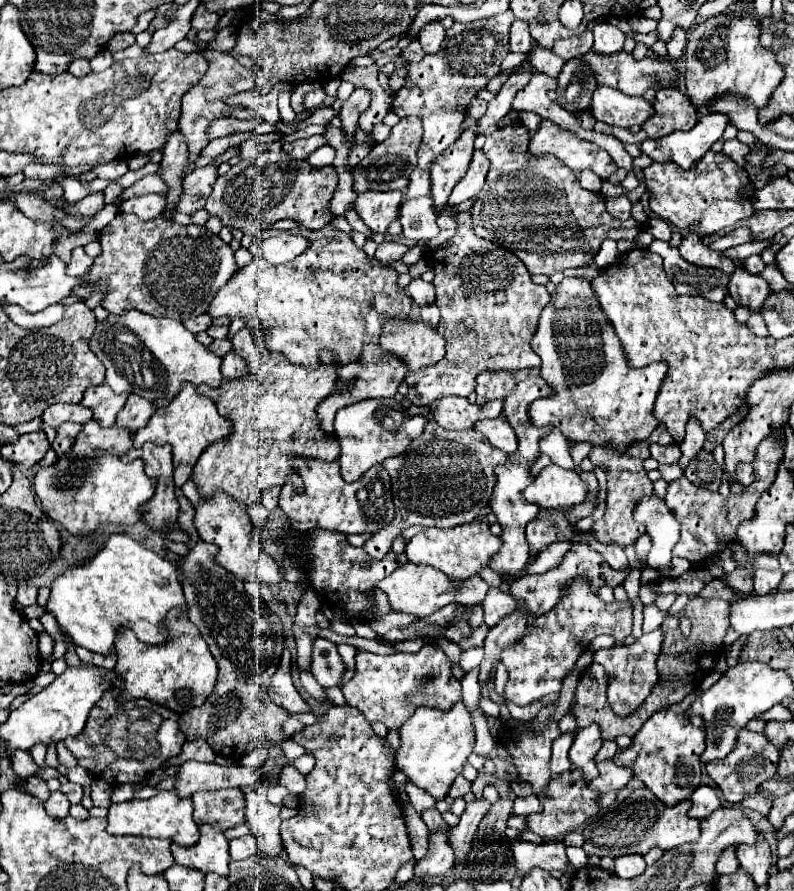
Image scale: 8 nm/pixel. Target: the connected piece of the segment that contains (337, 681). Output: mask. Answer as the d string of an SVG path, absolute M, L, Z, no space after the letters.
M315 639L311 673L323 687L341 687L341 677L347 671L345 661L337 653L337 645L327 639Z

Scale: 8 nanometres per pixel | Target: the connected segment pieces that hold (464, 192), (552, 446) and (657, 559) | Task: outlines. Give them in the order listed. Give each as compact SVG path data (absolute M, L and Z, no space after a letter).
M475 149L473 161L469 165L467 175L455 185L455 189L451 191L447 203L449 205L459 205L459 203L463 203L463 201L467 201L471 197L477 197L477 193L481 191L481 187L485 183L489 165L491 165L491 161L485 157L485 153L481 149Z
M551 431L541 443L541 453L549 455L551 457L551 463L557 463L557 465L565 465L565 469L573 469L573 459L569 457L569 445L567 445L567 439L563 435L559 435L559 431Z
M655 493L647 499L643 499L635 507L635 521L643 523L647 529L647 535L651 537L651 553L649 553L649 565L655 569L671 569L671 549L680 539L680 524L673 513L667 509L665 501L659 499Z

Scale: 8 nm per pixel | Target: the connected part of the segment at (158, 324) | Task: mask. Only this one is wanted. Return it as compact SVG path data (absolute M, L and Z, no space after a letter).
M139 311L125 315L109 315L107 321L97 323L91 339L91 351L101 359L107 369L105 383L119 393L135 393L143 399L173 399L183 383L209 385L211 389L223 383L219 371L221 359L201 345L191 331L177 319L151 317Z

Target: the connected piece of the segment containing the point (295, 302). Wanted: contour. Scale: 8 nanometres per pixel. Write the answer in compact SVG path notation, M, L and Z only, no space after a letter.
M327 223L319 231L309 231L309 235L319 235L319 239L313 239L309 251L285 265L271 265L265 261L261 253L263 240L254 240L248 248L253 254L251 265L239 269L235 279L231 279L227 287L221 287L207 313L211 317L257 319L259 329L265 335L267 349L281 353L295 365L315 369L321 363L319 351L333 351L337 363L347 365L359 359L365 343L379 343L379 335L387 319L409 319L411 303L407 295L397 287L397 271L383 267L377 259L367 259L365 251L357 249L353 239L347 233L339 231L333 223Z

